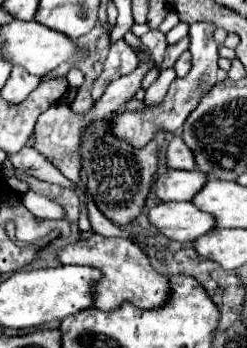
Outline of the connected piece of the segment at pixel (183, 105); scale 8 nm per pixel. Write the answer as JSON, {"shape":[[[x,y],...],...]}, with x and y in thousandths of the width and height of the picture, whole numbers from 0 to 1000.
{"shape":[[[810,60],[785,66],[777,78],[826,78],[826,106],[777,106],[769,118],[769,152],[777,152],[777,198],[745,227],[704,227],[704,239],[688,244],[672,284],[656,296],[656,307],[632,313],[583,313],[575,325],[470,325],[462,336],[462,382],[486,399],[510,399],[526,417],[543,422],[583,422],[632,376],[664,371],[664,376],[721,376],[753,336],[769,336],[769,325],[802,307],[802,290],[850,267],[850,256],[874,244],[874,210],[883,210],[883,124],[866,118],[866,89],[874,72],[842,66],[842,60]]]}

